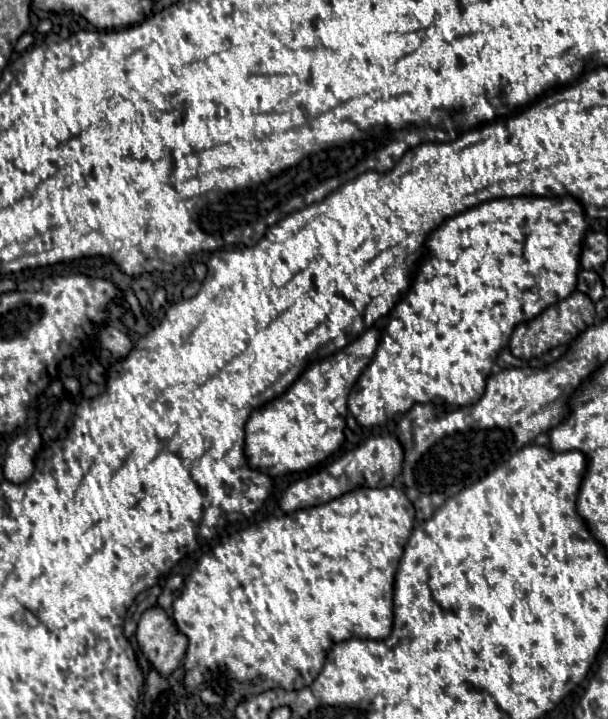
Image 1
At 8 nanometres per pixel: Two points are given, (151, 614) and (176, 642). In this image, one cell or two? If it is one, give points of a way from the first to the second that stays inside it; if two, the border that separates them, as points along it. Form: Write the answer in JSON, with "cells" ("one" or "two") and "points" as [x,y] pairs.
{"cells":"one","points":[[164,628]]}

